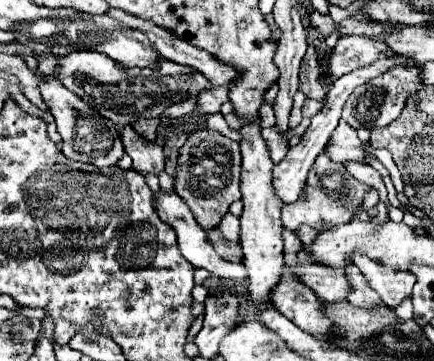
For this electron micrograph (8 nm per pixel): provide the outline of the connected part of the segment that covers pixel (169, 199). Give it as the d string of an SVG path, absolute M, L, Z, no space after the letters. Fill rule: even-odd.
M159 188L159 192L153 196L153 208L155 208L157 216L159 216L163 222L167 222L171 228L175 228L175 232L177 232L177 242L179 242L179 250L181 250L181 254L183 254L187 260L189 260L189 256L191 256L193 266L203 266L203 268L211 270L215 276L219 276L219 278L229 278L227 282L239 282L239 284L245 284L245 282L247 282L245 266L243 266L243 264L229 264L229 262L225 262L221 256L215 254L215 248L213 248L213 244L209 242L209 238L207 238L207 234L205 234L205 228L201 228L201 226L197 224L197 220L193 220L193 214L189 212L187 204L185 204L175 192L173 192L173 194L167 194L167 192L163 192L163 190Z

